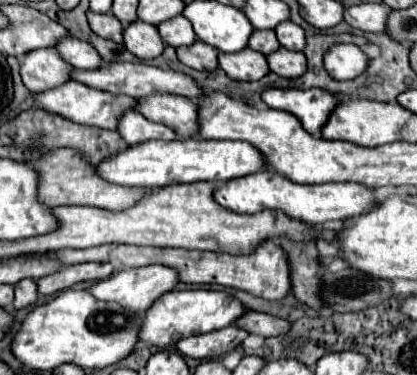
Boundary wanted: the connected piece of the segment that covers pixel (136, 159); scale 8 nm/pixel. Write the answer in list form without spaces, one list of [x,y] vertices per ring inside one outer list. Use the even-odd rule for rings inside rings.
[[[189,138],[189,140],[149,140],[137,146],[129,146],[125,152],[115,154],[113,158],[105,160],[97,166],[99,176],[113,184],[123,186],[139,186],[139,188],[161,188],[171,184],[183,182],[199,182],[199,180],[213,180],[213,182],[227,182],[251,172],[263,170],[263,154],[255,150],[247,142],[225,142],[225,140],[203,140],[203,138]]]

